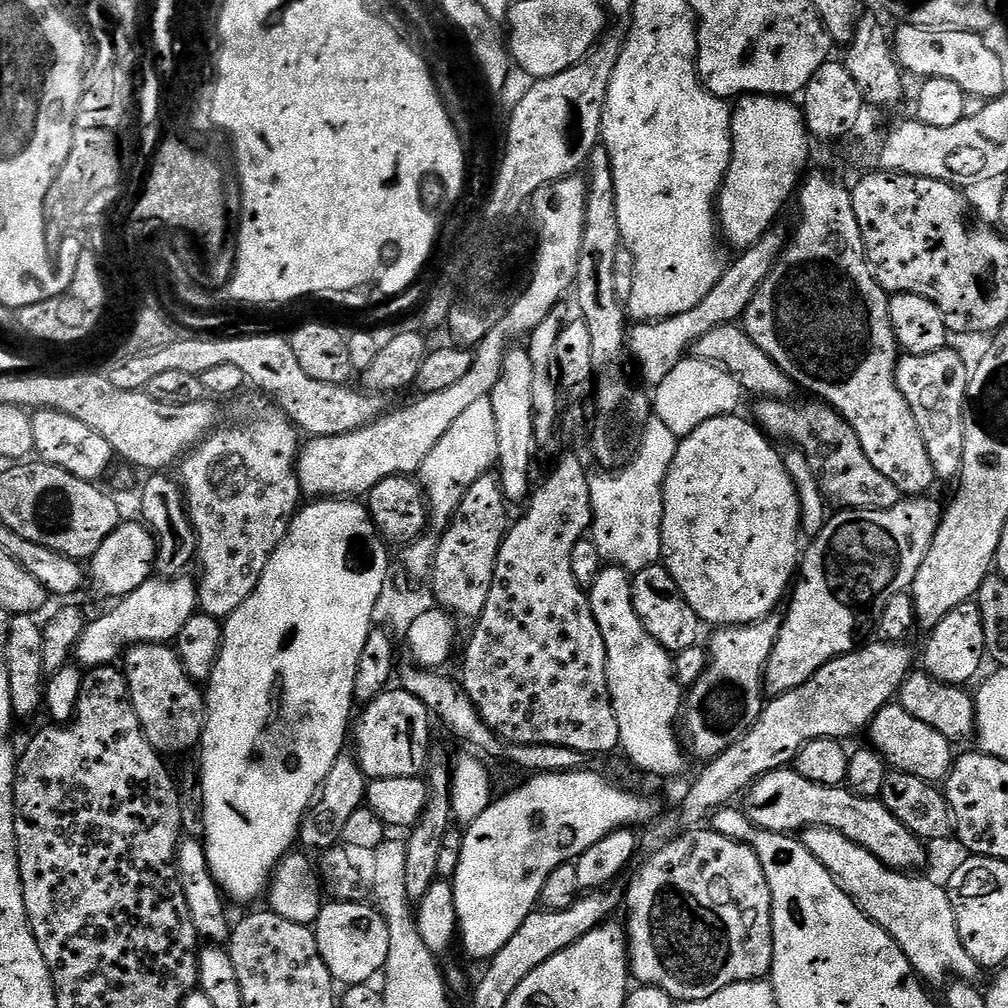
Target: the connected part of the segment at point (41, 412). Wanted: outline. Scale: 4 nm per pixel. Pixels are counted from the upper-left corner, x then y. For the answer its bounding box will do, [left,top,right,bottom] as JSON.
[31,408,114,482]

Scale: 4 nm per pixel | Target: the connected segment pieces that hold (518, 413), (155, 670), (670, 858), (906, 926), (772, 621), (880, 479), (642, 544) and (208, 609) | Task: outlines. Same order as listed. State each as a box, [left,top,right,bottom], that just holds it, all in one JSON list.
[[488,347,538,502],[122,644,206,754],[623,826,772,1002],[798,828,981,985],[682,614,781,762],[755,399,898,510],[589,416,679,574],[178,403,302,622]]

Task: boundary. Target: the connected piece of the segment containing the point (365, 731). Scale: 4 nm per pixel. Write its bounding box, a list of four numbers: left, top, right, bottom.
[354,690,433,781]

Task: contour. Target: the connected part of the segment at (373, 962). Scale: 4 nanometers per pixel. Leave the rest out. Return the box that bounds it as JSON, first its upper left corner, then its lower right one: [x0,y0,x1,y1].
[314,903,390,986]

